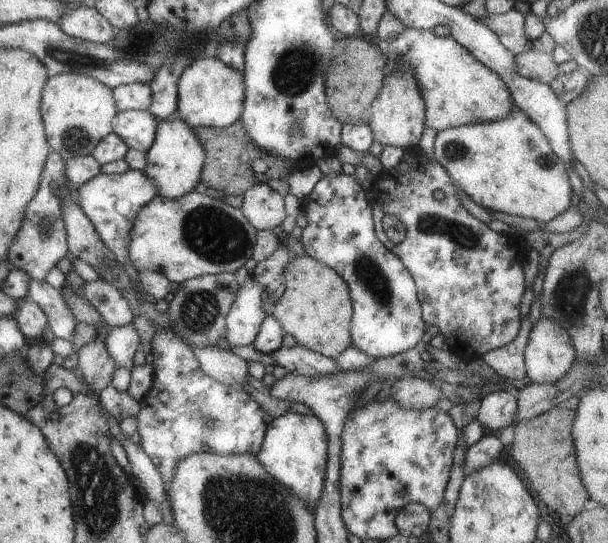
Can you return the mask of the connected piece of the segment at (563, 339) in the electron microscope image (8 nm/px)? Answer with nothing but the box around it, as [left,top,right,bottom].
[524,316,576,384]

